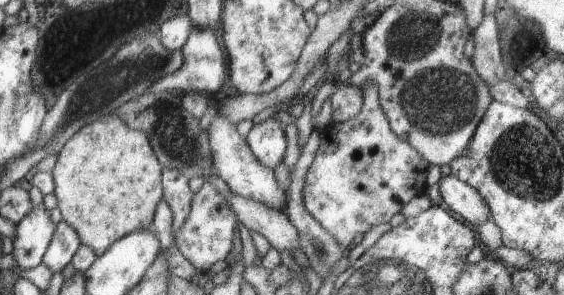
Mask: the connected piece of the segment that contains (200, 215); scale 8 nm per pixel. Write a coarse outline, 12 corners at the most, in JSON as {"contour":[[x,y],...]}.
{"contour":[[208,181],[175,241],[197,271],[227,259],[237,216]]}

